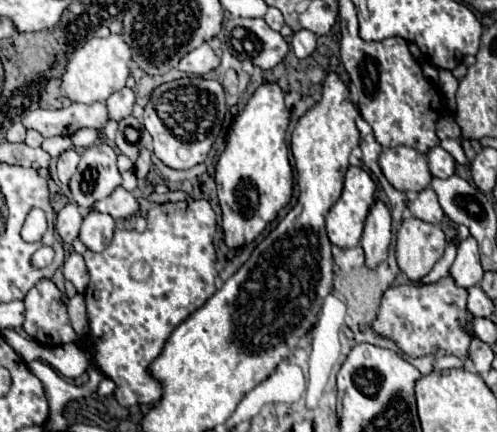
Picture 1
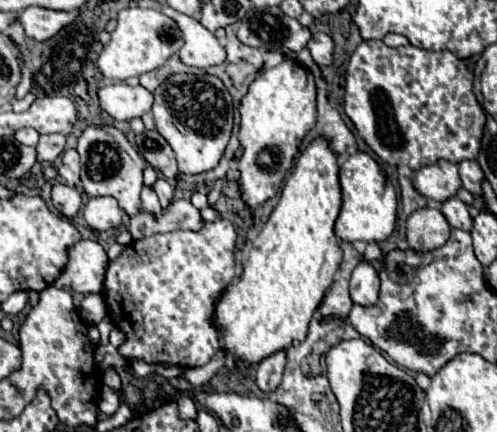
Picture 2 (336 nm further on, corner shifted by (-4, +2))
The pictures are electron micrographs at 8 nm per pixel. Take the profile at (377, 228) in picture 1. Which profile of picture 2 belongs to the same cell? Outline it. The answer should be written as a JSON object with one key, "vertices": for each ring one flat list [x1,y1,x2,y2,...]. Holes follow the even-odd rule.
{"vertices":[[360,261,350,279,352,303,362,305,362,307,374,305,378,301,378,287,380,287,378,273,366,261]]}

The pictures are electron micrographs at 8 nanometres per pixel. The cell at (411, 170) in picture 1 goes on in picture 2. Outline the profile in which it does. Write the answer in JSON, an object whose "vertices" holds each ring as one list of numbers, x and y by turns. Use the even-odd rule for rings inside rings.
{"vertices":[[438,161,434,165,422,167,414,173,414,187,428,199,444,203,462,189,462,179,458,175,458,165,450,161]]}

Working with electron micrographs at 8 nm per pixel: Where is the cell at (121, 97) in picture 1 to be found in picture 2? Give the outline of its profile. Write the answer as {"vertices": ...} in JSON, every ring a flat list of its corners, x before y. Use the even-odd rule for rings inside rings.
{"vertices":[[126,83,106,85,98,91,102,109,118,121,132,121,152,109,152,93,142,85,128,87]]}

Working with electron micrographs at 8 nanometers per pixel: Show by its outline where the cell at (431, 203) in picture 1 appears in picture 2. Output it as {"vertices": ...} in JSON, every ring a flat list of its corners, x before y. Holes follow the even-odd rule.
{"vertices":[[452,197,452,199,444,201,440,211,448,219,450,227,456,227,456,229,462,229,462,231,470,231,472,229,472,217,470,217,468,207,466,207,466,203,462,199]]}

